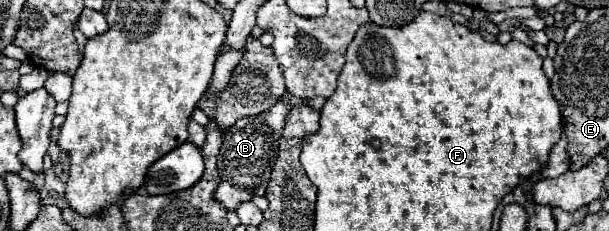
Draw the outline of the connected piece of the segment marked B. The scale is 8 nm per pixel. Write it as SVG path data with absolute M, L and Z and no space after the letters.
M283 94L277 100L277 104L271 106L267 112L259 116L241 118L223 132L223 144L221 144L219 160L217 160L221 182L215 196L227 210L235 210L237 204L251 200L253 196L265 194L273 162L277 158L277 138L281 136L285 116L295 104L297 104L297 98L293 98L291 94Z

